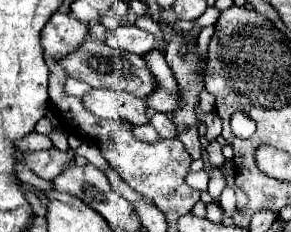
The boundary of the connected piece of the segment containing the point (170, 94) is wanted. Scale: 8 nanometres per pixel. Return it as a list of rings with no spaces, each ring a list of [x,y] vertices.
[[[150,50],[150,54],[144,54],[144,58],[146,58],[146,66],[150,66],[150,74],[154,74],[154,80],[158,82],[154,94],[150,94],[150,98],[144,98],[144,102],[154,112],[168,114],[180,102],[174,74],[158,50]]]

